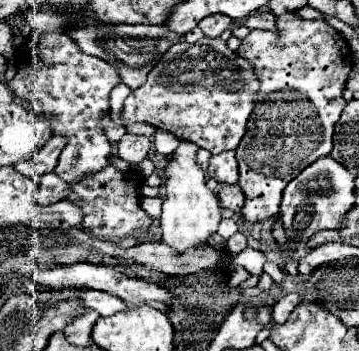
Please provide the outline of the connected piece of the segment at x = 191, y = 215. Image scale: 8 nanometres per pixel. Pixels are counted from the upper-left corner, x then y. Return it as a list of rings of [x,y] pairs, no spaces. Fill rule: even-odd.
[[[191,142],[179,144],[163,168],[167,194],[163,200],[161,236],[163,236],[163,242],[173,246],[177,252],[183,252],[187,248],[197,246],[199,242],[209,240],[209,236],[213,236],[217,232],[217,226],[221,222],[219,200],[205,184],[205,174],[195,160],[197,150],[199,148]]]

